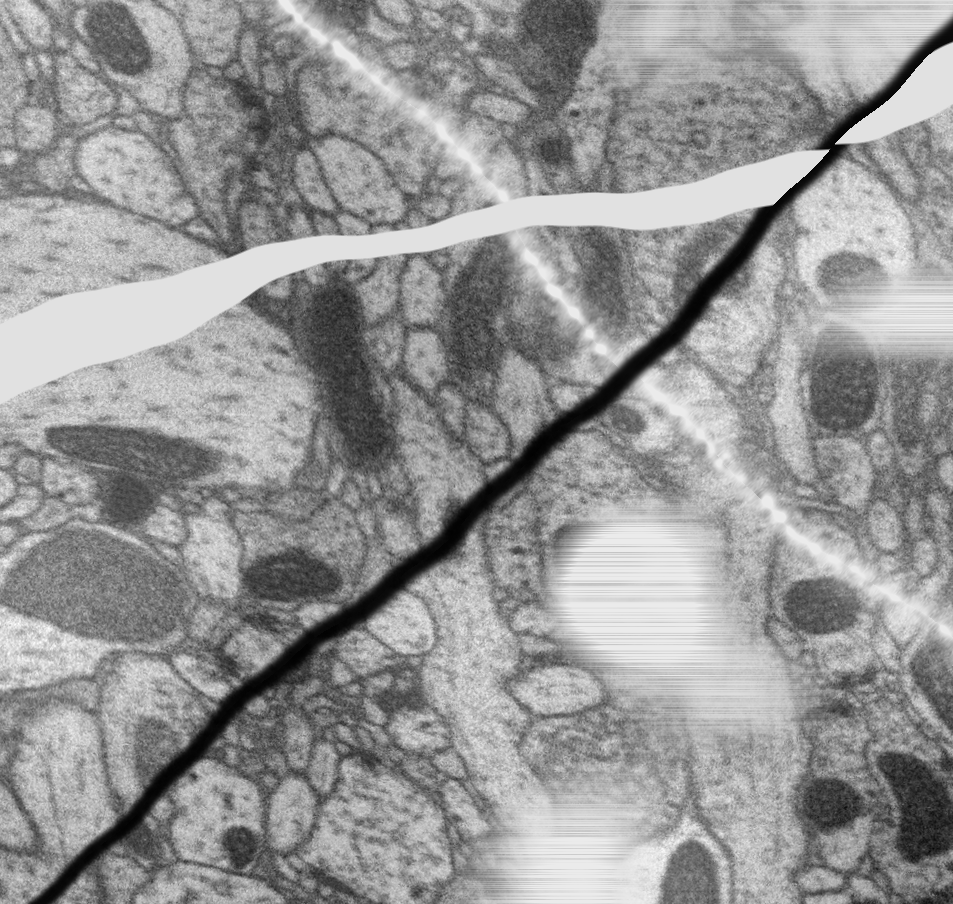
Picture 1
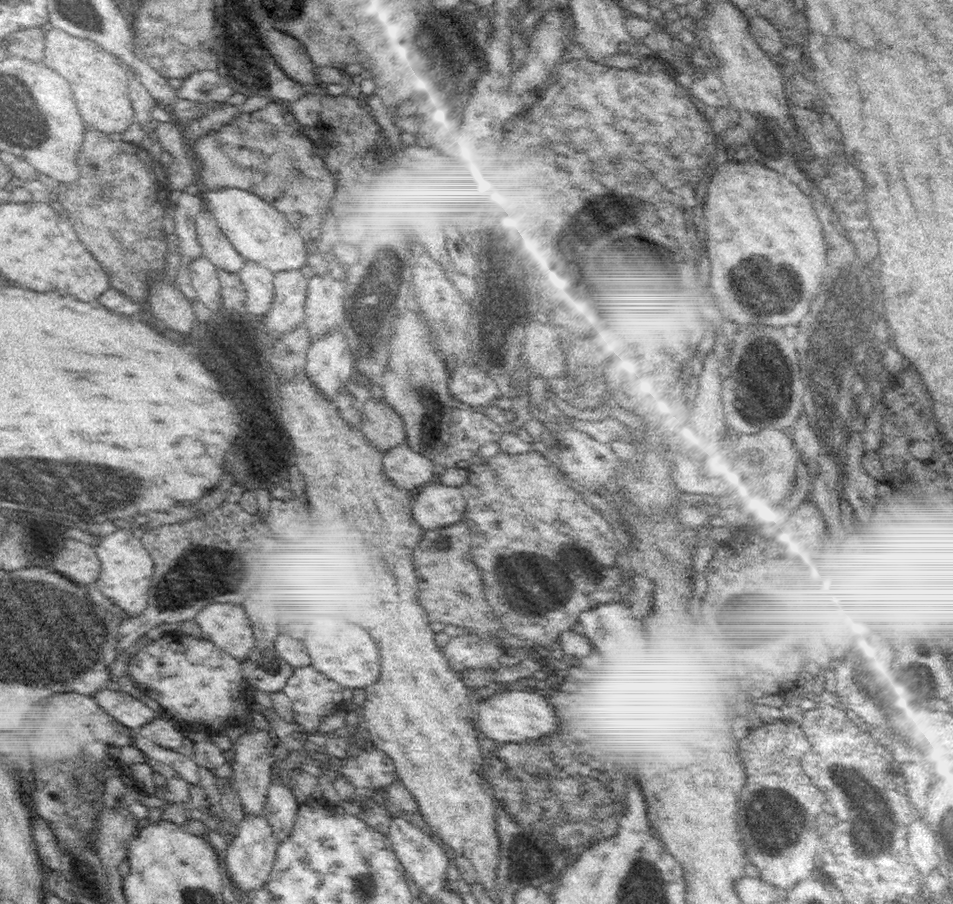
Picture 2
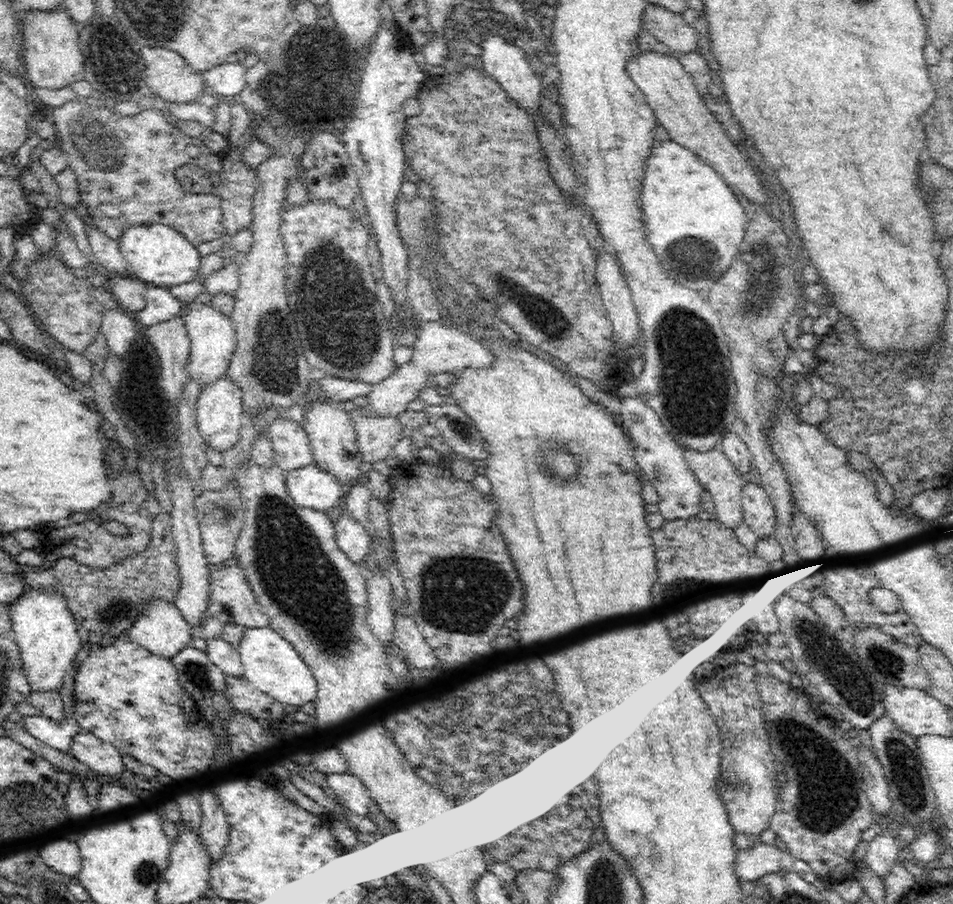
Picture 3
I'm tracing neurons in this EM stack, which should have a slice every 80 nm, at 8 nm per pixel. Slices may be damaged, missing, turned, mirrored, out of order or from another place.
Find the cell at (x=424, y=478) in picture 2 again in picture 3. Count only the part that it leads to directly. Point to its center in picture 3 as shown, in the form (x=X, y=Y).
(x=311, y=489)

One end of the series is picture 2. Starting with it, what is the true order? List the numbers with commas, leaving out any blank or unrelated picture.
2, 1, 3

